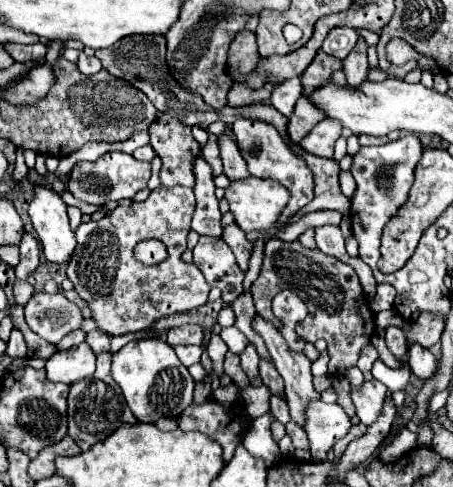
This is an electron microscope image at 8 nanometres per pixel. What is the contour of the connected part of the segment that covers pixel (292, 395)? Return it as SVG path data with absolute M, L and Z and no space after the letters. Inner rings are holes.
M255 315L251 325L253 325L253 331L257 335L261 335L261 339L265 341L265 347L267 347L271 359L273 359L273 365L279 371L279 375L283 377L283 381L285 381L285 401L287 401L289 411L291 411L291 421L295 421L299 427L303 427L305 421L307 421L307 417L305 417L307 405L311 401L319 401L321 399L321 395L313 389L313 383L311 383L311 379L313 379L313 375L311 375L311 361L303 353L291 351L289 345L285 343L283 335L271 323L267 323L261 315Z

